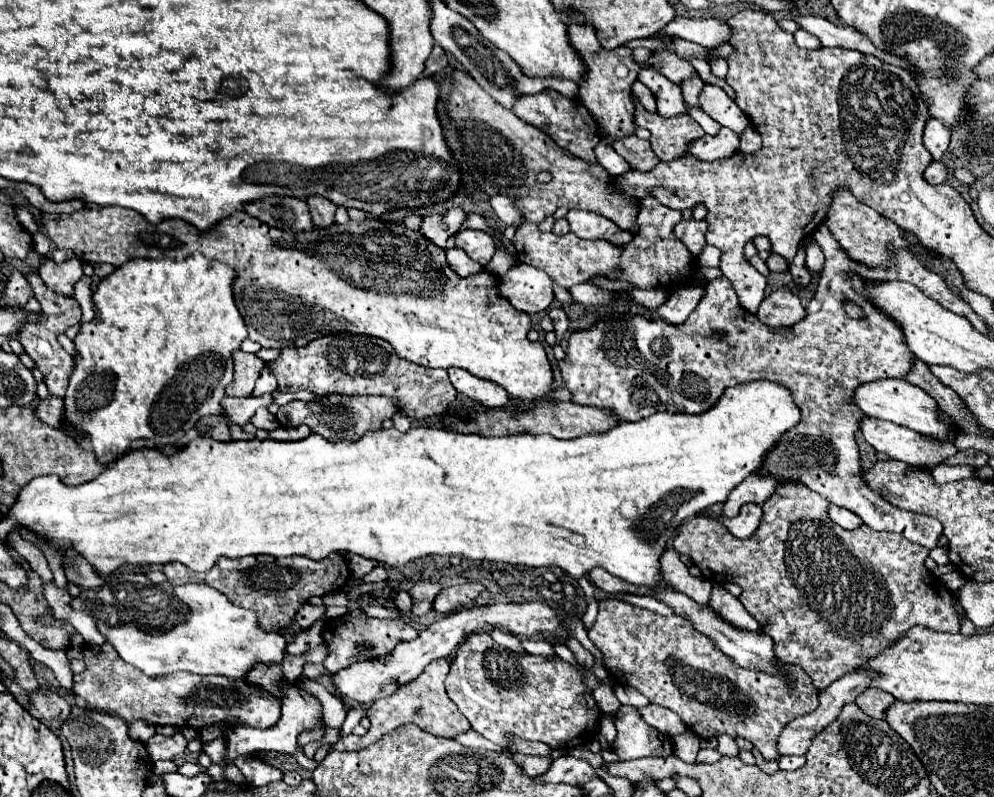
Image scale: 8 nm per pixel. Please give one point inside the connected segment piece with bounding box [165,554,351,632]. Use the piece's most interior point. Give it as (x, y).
(274, 587)

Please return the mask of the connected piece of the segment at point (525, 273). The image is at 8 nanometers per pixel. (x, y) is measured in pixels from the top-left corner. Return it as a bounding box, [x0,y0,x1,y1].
[497,264,553,314]

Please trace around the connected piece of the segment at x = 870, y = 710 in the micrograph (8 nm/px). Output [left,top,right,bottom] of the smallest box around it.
[855,688,895,718]

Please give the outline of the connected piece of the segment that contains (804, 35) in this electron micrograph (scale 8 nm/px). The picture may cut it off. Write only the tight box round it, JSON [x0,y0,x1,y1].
[795,30,821,50]

